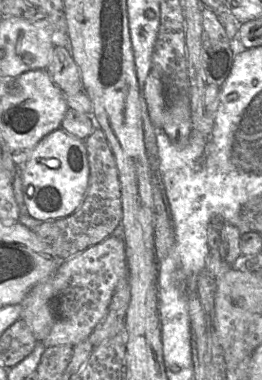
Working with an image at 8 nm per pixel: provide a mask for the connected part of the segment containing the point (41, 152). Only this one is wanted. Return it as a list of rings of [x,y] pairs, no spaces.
[[[62,128],[43,137],[31,150],[27,161],[17,165],[22,171],[25,212],[39,222],[49,222],[72,214],[81,204],[89,182],[89,163],[84,140]]]

